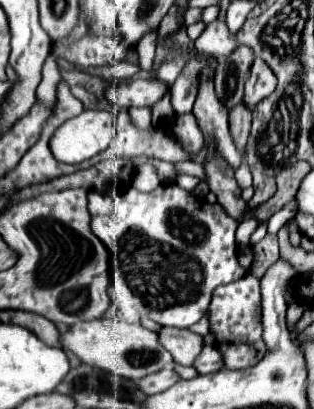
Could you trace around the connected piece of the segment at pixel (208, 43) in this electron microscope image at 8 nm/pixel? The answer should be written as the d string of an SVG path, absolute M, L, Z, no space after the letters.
M215 19L213 23L207 23L201 37L195 41L195 49L199 53L213 55L215 59L225 59L235 49L235 35L225 29L225 23Z

